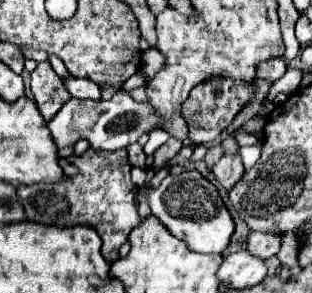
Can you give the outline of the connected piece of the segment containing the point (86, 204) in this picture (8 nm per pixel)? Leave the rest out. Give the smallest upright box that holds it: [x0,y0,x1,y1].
[18,148,140,262]

